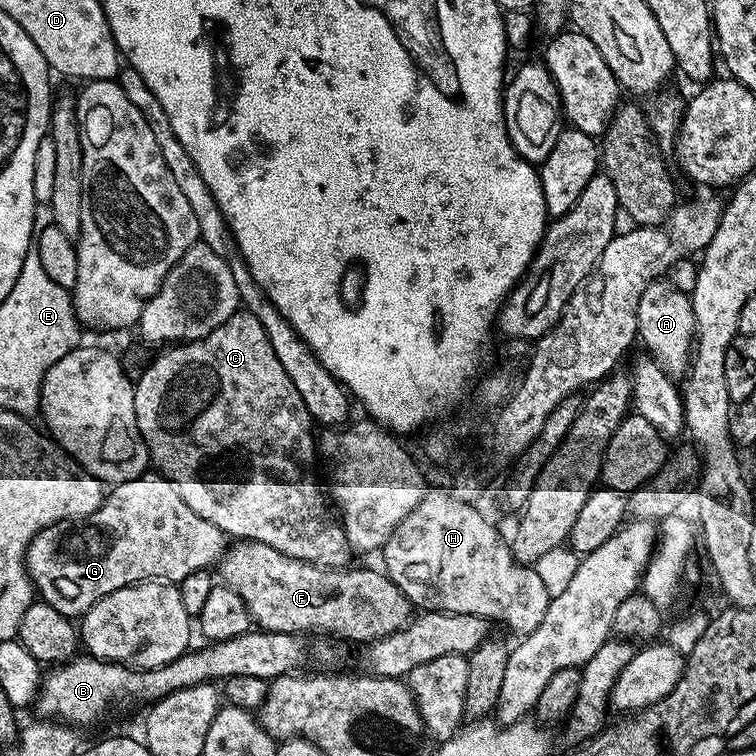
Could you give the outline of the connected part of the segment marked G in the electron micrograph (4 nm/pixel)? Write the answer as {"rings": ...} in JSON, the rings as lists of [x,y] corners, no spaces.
{"rings":[[[145,474],[115,485],[105,495],[102,506],[83,520],[43,528],[30,542],[24,564],[33,589],[43,603],[54,606],[58,614],[80,618],[90,610],[90,606],[94,606],[94,602],[106,598],[106,594],[114,594],[114,590],[145,582],[178,582],[186,578],[186,574],[207,569],[211,560],[212,563],[219,561],[229,543],[229,537],[218,530],[218,526],[194,514],[194,510],[182,502],[182,494],[178,494],[165,476]]]}

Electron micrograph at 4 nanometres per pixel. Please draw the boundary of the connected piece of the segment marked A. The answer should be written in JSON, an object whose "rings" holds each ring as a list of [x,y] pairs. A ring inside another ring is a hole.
{"rings":[[[657,278],[646,286],[638,302],[639,343],[649,348],[650,356],[659,364],[667,376],[680,378],[687,373],[690,357],[696,339],[696,323],[689,293],[678,289],[664,278]]]}

